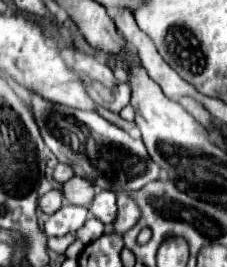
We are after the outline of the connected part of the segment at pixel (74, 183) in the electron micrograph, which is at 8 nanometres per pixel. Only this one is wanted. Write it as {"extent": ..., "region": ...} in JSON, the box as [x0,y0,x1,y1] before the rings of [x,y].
{"extent":[62,176,96,206],"region":[[[74,176],[70,178],[64,186],[62,186],[62,192],[64,192],[64,198],[70,202],[70,204],[76,204],[76,206],[86,206],[92,204],[94,196],[96,196],[96,188],[90,184],[90,180],[84,180],[80,176]]]}

